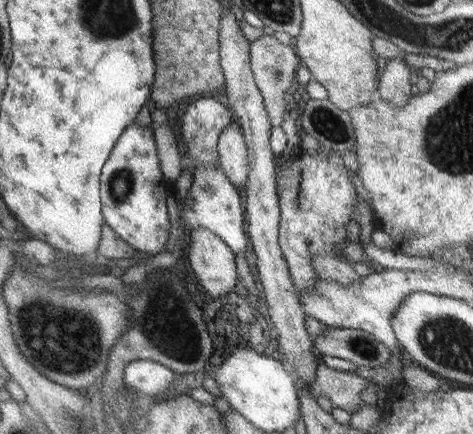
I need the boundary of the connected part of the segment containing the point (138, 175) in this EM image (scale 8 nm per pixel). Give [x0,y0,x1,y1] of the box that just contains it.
[98,122,169,256]

